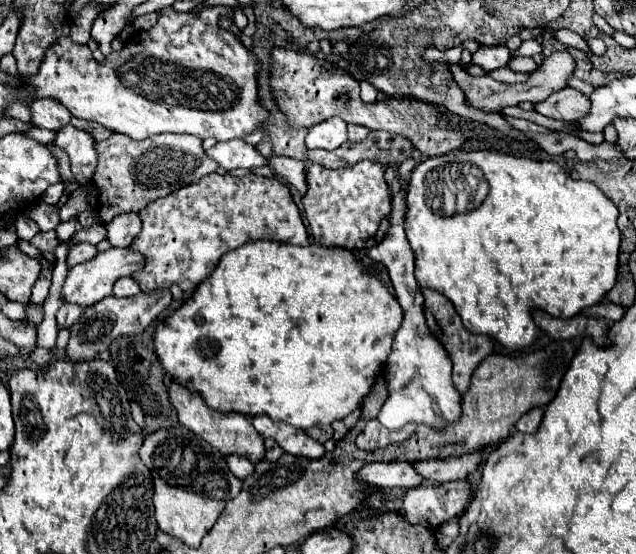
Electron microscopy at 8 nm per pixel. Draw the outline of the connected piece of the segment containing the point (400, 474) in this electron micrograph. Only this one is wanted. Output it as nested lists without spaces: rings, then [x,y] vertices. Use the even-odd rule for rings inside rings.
[[[397,460],[397,462],[373,462],[361,470],[361,478],[371,486],[379,488],[415,488],[425,482],[421,474],[417,474],[413,462]]]

